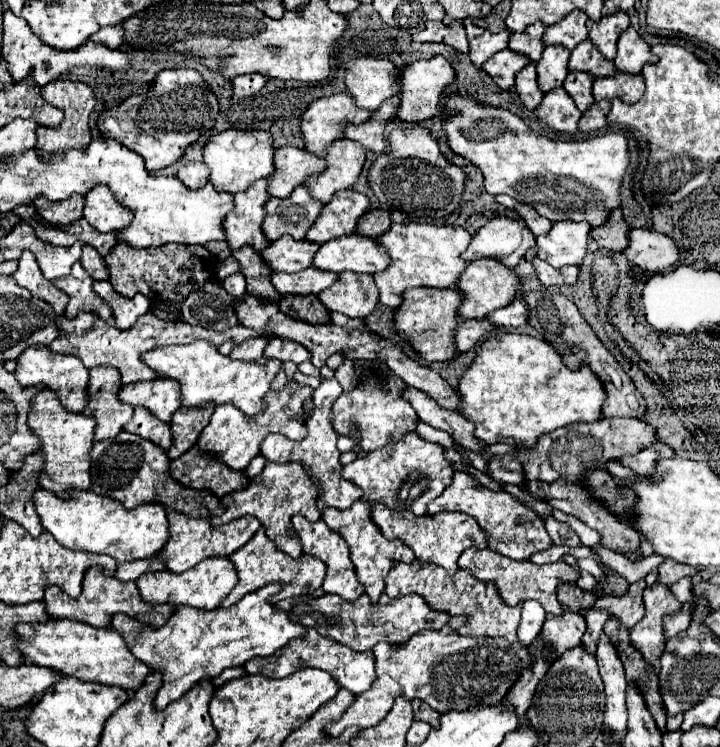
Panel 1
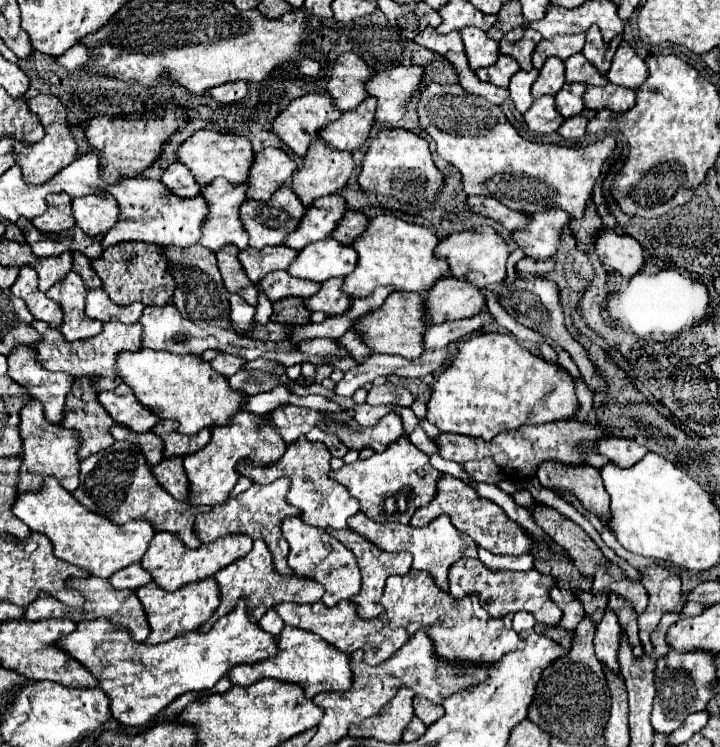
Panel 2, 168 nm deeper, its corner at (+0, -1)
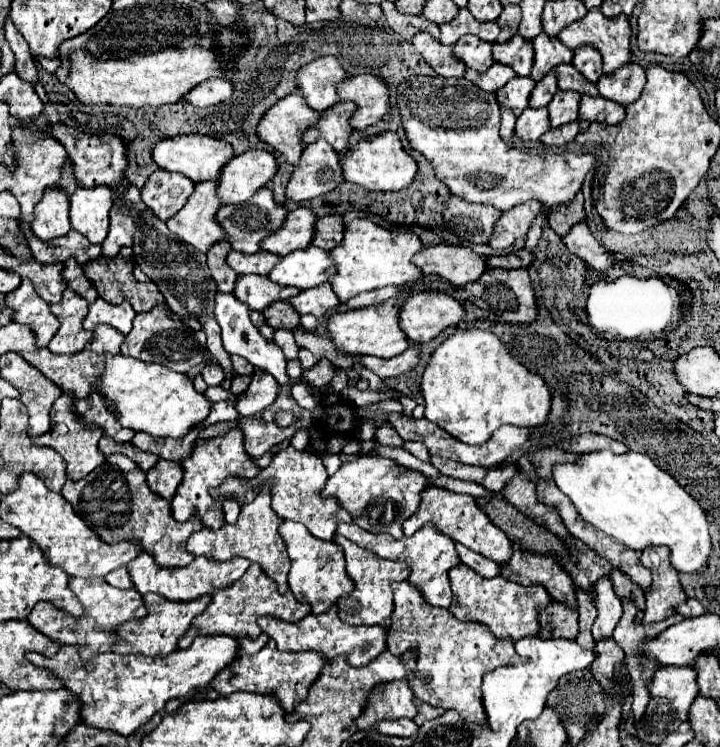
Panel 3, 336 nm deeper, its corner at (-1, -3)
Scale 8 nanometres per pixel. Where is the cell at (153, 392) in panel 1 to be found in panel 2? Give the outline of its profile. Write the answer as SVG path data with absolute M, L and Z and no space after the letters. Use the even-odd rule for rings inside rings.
M124 383L112 391L98 393L98 401L110 413L114 423L124 425L136 433L146 433L152 429L152 425L158 423L156 417L152 417L152 413L148 413L136 401L132 389L128 389L128 385Z

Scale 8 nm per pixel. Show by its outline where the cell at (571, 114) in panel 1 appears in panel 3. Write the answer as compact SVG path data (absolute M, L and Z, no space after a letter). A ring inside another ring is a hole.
M525 109L519 117L517 117L517 125L515 131L521 139L525 141L537 141L545 131L549 131L549 115L547 109Z

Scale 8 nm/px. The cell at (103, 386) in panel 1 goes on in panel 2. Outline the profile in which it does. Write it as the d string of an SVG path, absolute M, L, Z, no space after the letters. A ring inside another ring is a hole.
M74 381L64 407L64 419L60 423L64 429L74 429L80 435L78 459L86 459L114 443L108 429L112 427L112 417L100 409L96 401L96 389L88 381Z

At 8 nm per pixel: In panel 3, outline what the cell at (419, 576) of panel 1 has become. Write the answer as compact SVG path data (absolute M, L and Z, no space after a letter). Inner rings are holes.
M409 581L391 583L395 609L387 637L387 649L401 657L407 649L419 649L417 669L409 675L409 685L417 699L433 707L457 709L465 721L485 723L481 705L481 677L501 665L517 663L519 655L511 639L497 639L489 627L475 621L459 621L449 609L425 603L423 595Z

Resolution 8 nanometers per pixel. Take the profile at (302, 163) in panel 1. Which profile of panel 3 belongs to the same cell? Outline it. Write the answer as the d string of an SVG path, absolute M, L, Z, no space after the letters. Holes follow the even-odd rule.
M269 151L237 155L221 171L217 195L223 203L245 203L275 177L277 169L277 159Z

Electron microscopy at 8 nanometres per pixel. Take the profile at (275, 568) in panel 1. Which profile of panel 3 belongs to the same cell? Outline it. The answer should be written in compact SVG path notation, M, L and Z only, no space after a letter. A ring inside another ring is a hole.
M251 563L251 567L245 571L241 579L237 579L237 583L231 583L229 587L215 591L211 597L213 597L213 603L205 609L205 613L193 619L193 627L199 629L199 635L223 633L237 639L241 637L257 639L261 633L261 627L257 627L257 619L261 615L273 615L277 619L295 623L311 613L307 607L303 607L303 603L297 603L297 599L293 599L291 591L287 591L285 595L279 593L277 583L269 575L265 575L259 563Z

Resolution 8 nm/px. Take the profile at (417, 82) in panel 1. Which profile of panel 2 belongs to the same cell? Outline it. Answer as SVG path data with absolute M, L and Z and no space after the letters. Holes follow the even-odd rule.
M394 67L382 73L374 73L366 81L366 91L376 97L376 121L386 121L396 125L406 113L406 105L422 83L422 67Z

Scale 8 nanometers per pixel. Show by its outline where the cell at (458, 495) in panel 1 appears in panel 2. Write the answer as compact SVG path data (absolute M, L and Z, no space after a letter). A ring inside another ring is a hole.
M442 475L436 483L436 497L416 509L416 513L412 515L410 519L410 525L412 527L422 527L426 525L428 521L436 519L438 515L448 515L452 525L470 535L478 547L484 547L488 549L490 553L496 553L496 555L522 555L522 553L528 553L528 535L524 533L524 529L514 523L512 519L506 517L506 513L496 505L492 503L490 499L484 499L480 497L472 487L468 487L464 481L452 477L452 475Z

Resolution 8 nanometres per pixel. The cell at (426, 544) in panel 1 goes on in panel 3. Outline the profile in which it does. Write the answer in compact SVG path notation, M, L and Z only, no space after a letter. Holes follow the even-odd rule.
M341 523L337 527L337 533L351 539L353 543L357 543L363 549L373 551L377 557L381 559L389 559L389 561L403 561L409 565L411 575L409 575L409 583L413 583L425 597L427 603L437 605L437 607L449 607L451 605L451 587L449 587L449 569L459 565L461 561L457 559L457 551L455 551L455 541L449 539L449 535L437 531L431 523L427 523L425 527L421 527L415 535L411 537L403 537L403 539L393 539L391 535L385 533L369 533L361 527L357 527L355 523Z

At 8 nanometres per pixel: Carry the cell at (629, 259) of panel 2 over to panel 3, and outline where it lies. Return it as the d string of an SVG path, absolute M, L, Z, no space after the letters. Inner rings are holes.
M577 223L569 231L569 235L563 237L563 241L571 253L575 253L583 261L587 261L597 271L609 271L619 263L615 253L607 251L605 245L593 237L587 223Z

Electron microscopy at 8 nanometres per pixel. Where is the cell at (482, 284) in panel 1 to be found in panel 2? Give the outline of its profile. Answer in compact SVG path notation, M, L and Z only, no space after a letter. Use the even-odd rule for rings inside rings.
M450 275L438 279L424 299L424 315L430 325L456 319L470 319L482 309L484 297L480 289Z

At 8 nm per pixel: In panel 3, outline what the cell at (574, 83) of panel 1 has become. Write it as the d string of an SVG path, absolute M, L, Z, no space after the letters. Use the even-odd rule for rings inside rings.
M559 91L553 101L547 105L551 127L559 127L571 123L579 115L579 99L581 95L573 95L573 91Z

